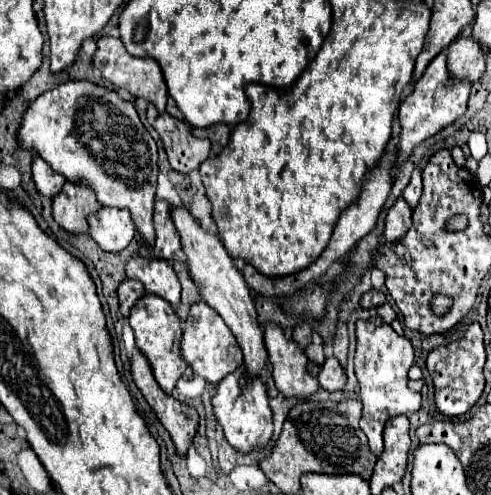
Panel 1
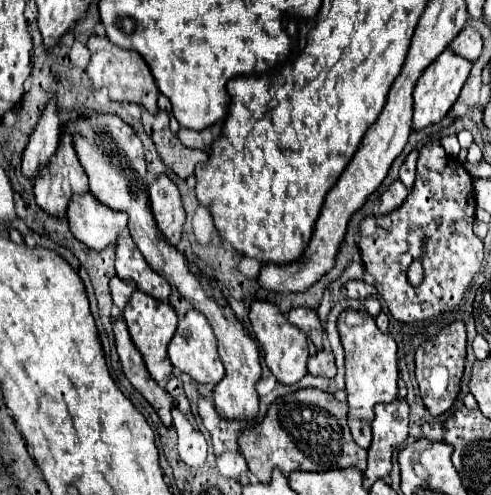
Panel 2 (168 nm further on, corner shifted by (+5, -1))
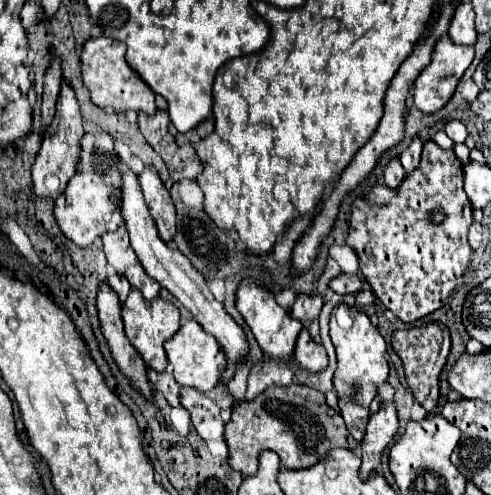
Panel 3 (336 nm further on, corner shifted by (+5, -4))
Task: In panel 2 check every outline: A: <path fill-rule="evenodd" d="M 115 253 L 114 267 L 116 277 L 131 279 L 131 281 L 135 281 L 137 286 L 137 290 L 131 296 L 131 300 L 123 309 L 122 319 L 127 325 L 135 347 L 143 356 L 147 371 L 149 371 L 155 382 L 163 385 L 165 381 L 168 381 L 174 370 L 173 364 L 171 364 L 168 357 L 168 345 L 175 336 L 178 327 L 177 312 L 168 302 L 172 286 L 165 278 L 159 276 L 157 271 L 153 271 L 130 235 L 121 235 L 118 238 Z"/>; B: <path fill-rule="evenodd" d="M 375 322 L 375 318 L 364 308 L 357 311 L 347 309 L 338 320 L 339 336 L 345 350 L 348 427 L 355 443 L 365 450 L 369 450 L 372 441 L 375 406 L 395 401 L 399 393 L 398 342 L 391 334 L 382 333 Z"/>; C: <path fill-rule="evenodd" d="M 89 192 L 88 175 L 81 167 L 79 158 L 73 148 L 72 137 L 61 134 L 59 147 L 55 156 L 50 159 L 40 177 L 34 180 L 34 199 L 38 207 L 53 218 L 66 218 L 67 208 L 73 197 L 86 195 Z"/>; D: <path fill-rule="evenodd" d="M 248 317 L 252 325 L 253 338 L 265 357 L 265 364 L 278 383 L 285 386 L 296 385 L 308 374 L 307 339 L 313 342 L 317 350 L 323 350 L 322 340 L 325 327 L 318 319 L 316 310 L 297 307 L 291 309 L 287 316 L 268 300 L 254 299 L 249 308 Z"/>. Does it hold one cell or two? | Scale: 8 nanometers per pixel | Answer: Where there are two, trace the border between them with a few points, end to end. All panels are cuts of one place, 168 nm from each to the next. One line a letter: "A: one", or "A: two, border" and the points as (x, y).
A: two, border (137, 290), (146, 292), (159, 300), (167, 301)
B: one
C: one
D: two, border (286, 316), (296, 326), (307, 338)

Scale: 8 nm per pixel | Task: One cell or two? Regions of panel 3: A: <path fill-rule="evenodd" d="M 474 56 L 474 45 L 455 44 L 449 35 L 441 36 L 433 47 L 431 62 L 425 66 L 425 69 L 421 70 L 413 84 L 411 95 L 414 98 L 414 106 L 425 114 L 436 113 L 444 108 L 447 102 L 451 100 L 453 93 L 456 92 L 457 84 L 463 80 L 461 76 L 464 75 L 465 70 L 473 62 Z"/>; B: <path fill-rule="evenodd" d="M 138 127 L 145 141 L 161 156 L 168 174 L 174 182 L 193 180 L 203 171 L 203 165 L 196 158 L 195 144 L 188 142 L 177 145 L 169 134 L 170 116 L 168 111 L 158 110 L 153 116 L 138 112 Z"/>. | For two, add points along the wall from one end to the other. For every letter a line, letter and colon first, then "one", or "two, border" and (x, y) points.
A: one
B: one

